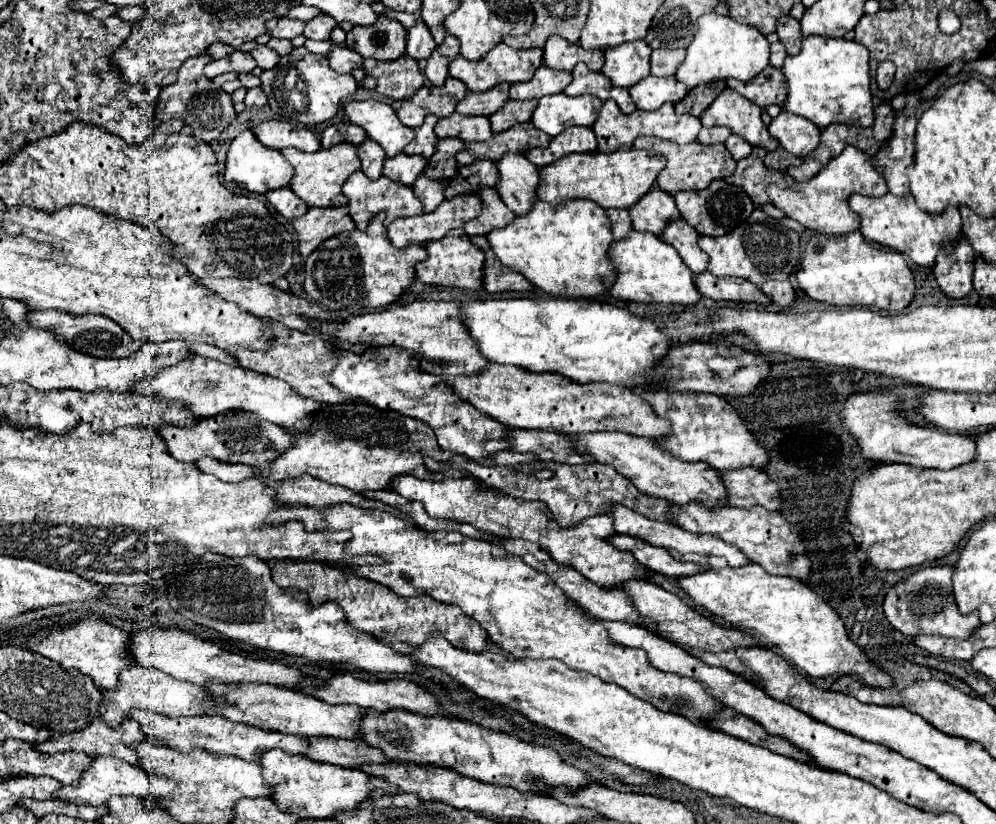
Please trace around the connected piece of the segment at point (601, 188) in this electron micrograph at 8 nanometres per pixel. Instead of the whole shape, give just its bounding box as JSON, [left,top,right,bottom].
[538,150,664,210]

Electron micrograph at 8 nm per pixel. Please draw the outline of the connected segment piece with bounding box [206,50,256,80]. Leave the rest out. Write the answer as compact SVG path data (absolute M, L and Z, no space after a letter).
M236 50L232 52L230 56L222 58L222 60L214 60L206 66L206 78L214 78L218 74L224 74L224 72L252 72L256 68L256 60L252 58L250 52L244 52L244 50Z

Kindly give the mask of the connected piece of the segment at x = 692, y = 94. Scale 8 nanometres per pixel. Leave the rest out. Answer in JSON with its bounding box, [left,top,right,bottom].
[676,84,716,118]

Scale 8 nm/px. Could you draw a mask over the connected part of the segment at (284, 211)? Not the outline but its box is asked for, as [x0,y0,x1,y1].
[266,188,308,220]

